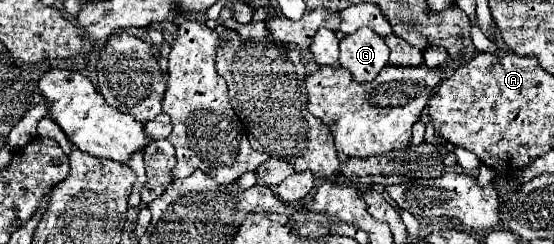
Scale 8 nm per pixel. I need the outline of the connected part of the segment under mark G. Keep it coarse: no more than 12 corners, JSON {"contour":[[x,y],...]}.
{"contour":[[372,29],[340,41],[340,65],[372,81],[388,63],[388,47]]}

